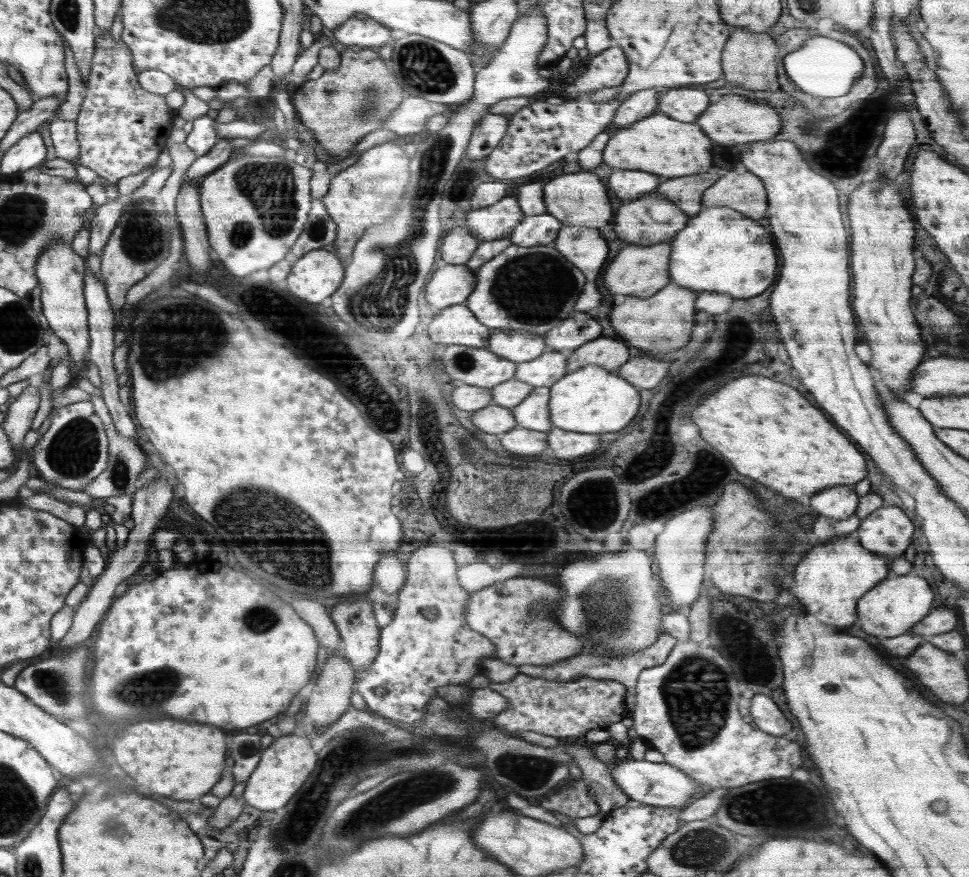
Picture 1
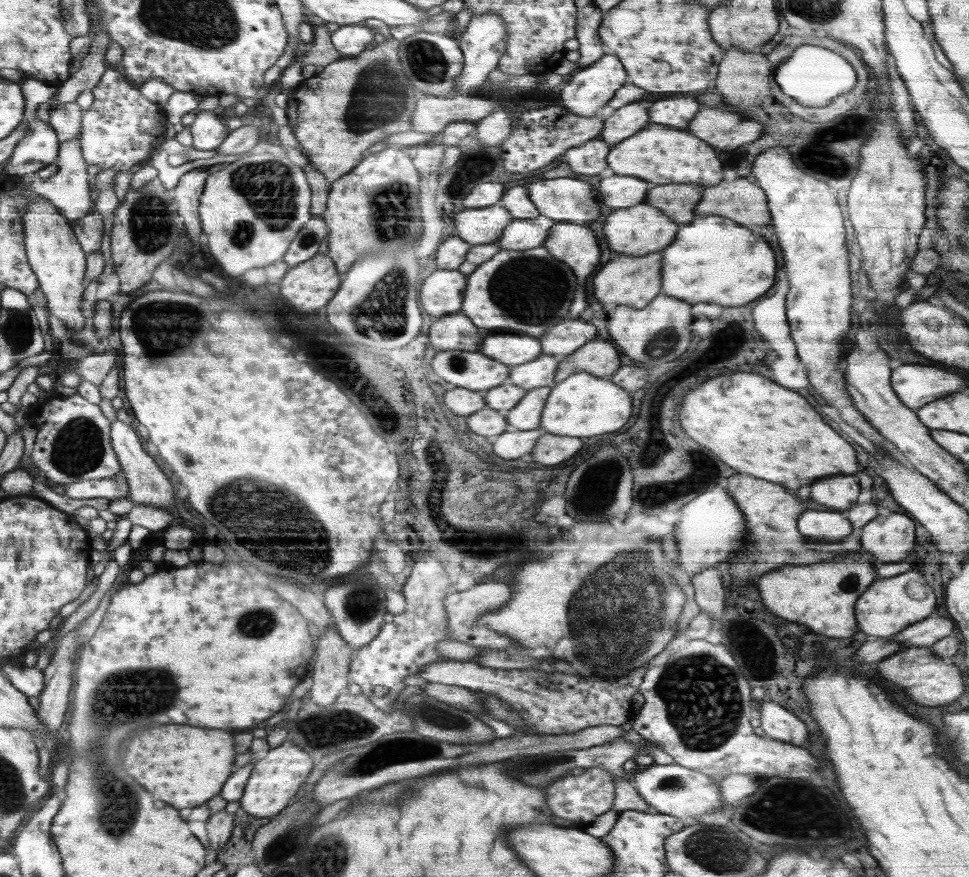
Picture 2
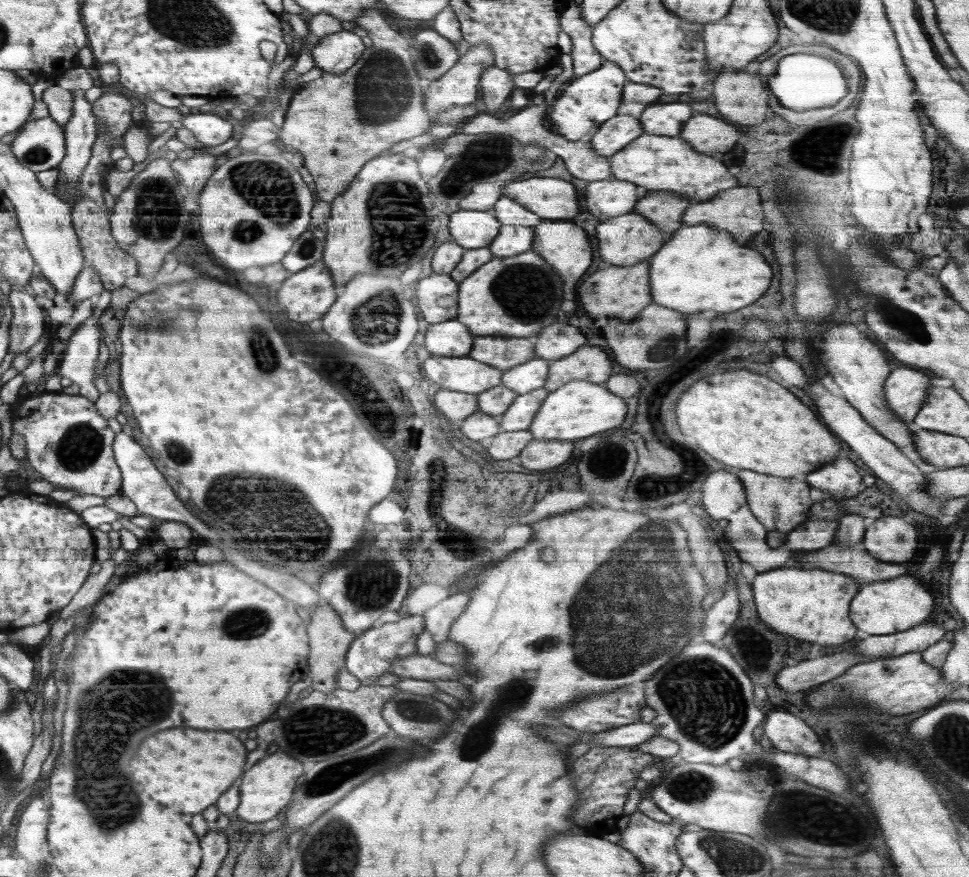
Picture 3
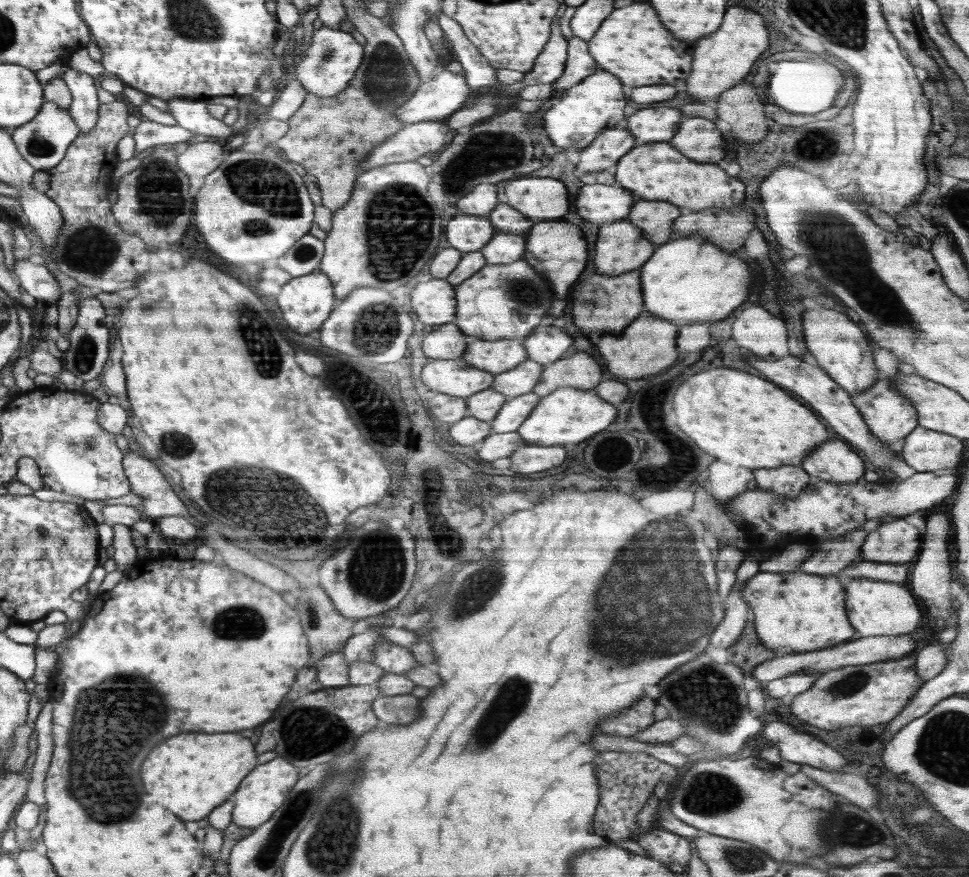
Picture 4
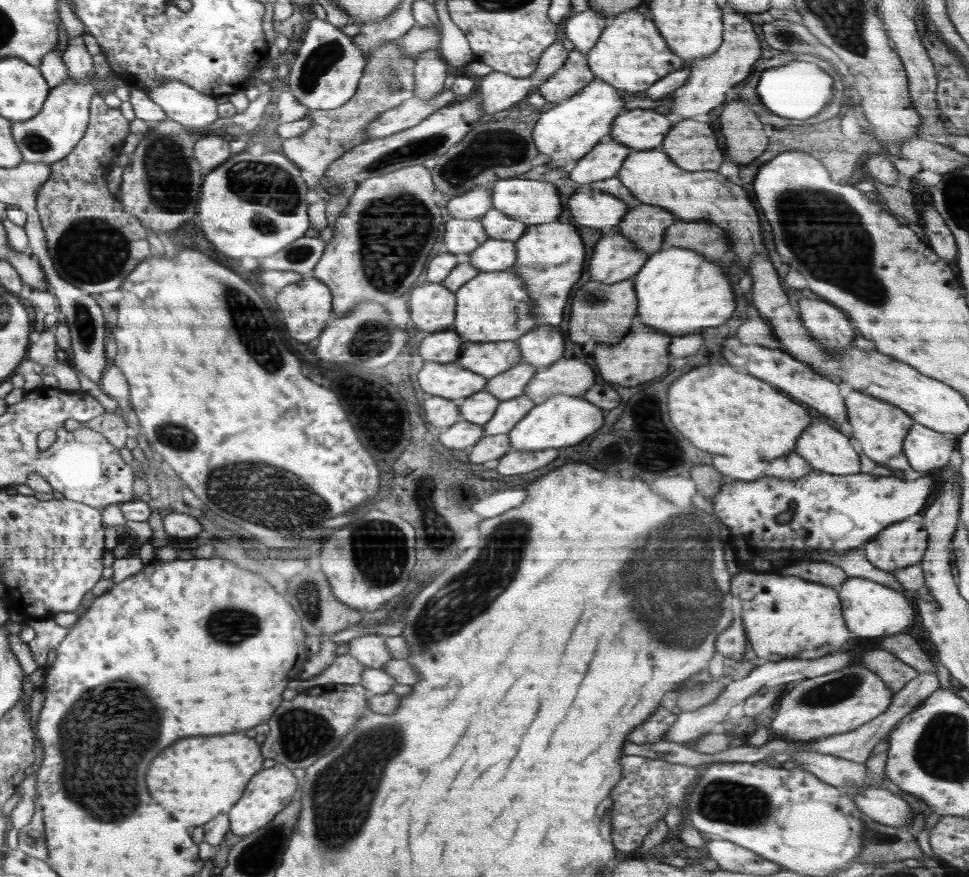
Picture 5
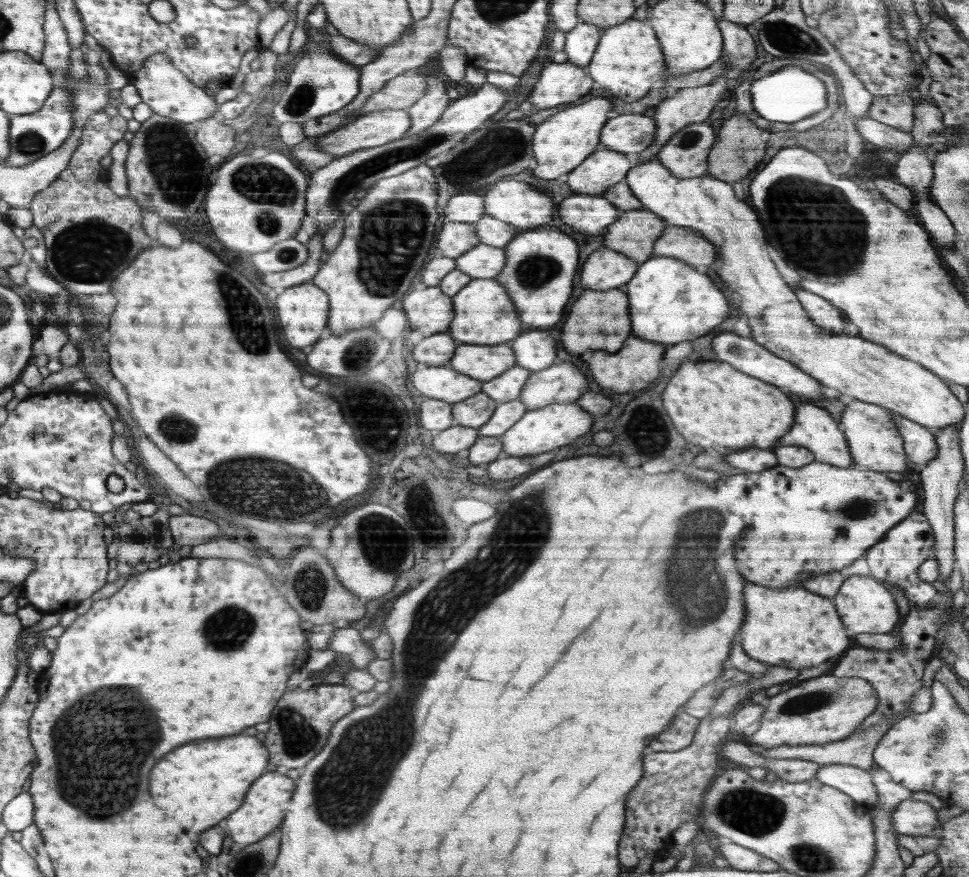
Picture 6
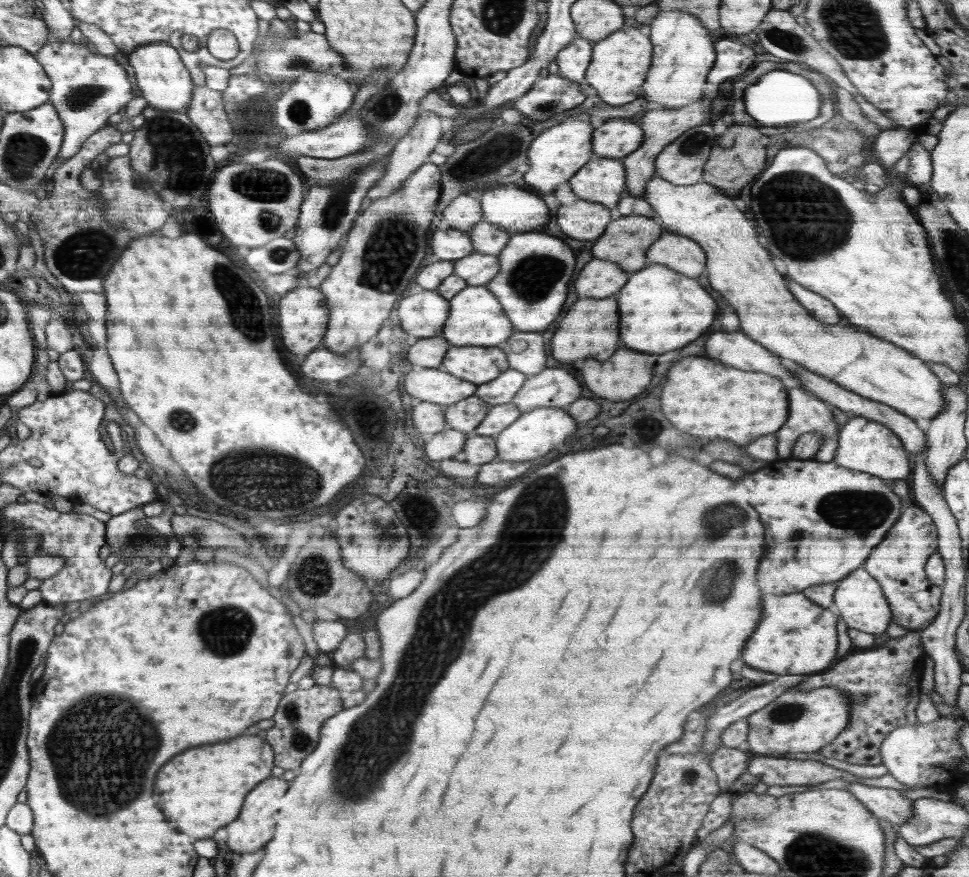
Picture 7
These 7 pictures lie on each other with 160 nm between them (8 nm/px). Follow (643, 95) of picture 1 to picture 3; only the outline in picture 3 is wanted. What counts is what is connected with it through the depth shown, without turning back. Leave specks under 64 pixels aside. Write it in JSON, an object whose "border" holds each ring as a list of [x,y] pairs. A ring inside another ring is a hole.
{"border":[[[617,115],[604,122],[588,139],[596,155],[610,158],[644,133],[640,124],[632,116]]]}

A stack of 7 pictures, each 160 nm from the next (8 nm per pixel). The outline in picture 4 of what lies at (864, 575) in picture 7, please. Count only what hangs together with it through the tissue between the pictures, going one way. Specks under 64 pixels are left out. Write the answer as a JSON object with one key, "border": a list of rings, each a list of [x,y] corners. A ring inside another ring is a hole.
{"border":[[[854,578],[846,588],[846,612],[858,636],[898,636],[914,631],[925,612],[908,585]]]}

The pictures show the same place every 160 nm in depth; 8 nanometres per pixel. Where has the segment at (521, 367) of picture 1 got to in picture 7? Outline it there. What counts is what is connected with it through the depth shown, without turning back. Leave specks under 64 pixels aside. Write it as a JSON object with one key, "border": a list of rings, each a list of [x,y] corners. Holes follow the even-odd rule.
{"border":[[[508,368],[494,380],[477,385],[475,395],[487,402],[490,408],[510,403],[528,378],[523,372]]]}

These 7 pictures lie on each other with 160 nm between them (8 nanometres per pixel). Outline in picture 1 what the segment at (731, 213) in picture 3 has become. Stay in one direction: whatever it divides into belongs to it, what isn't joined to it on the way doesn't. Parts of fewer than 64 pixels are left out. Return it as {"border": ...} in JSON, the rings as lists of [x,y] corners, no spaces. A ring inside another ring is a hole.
{"border":[[[727,171],[708,188],[701,200],[703,208],[727,206],[755,220],[767,216],[767,193],[762,180],[750,171],[744,174]]]}

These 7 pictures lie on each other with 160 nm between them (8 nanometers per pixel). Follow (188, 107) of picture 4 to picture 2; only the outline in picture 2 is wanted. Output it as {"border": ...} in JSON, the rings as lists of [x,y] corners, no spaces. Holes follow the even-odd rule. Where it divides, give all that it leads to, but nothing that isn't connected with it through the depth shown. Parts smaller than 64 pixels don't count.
{"border":[[[199,112],[190,126],[192,132],[192,147],[198,150],[216,150],[228,137],[227,127],[220,122],[220,118],[213,112]]]}

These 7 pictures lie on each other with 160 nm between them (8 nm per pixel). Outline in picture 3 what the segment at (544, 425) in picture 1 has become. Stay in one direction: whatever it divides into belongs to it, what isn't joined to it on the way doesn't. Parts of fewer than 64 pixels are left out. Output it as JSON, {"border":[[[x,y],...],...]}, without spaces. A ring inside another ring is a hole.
{"border":[[[544,388],[518,395],[513,401],[512,406],[498,418],[499,432],[514,432],[516,430],[527,430],[540,410],[543,400],[549,392]]]}

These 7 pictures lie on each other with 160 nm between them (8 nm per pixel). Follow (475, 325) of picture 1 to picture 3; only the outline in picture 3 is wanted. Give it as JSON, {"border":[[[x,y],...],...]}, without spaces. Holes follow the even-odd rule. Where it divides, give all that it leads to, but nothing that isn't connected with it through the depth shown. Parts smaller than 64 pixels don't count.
{"border":[[[450,319],[448,322],[432,324],[426,329],[422,348],[430,354],[464,357],[472,350],[475,337],[467,326]]]}

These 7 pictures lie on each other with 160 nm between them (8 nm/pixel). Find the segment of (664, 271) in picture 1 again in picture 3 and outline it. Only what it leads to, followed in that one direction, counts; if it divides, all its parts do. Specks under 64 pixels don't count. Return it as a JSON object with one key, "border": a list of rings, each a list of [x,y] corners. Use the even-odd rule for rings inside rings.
{"border":[[[650,260],[642,261],[632,266],[606,265],[606,270],[592,272],[576,290],[578,302],[588,312],[590,318],[607,316],[628,321],[636,318],[643,308],[652,303],[650,290]]]}

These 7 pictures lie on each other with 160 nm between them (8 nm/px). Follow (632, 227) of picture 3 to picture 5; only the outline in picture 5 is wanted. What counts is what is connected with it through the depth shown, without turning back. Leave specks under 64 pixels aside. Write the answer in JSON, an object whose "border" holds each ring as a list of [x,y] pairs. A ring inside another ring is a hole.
{"border":[[[614,232],[596,244],[590,260],[590,278],[604,284],[630,279],[640,272],[649,256],[638,250],[628,238]]]}

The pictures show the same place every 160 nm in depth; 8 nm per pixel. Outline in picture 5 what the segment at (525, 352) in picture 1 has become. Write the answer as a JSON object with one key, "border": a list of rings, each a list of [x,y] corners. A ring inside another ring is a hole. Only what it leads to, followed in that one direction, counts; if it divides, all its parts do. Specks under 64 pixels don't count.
{"border":[[[465,341],[461,344],[457,358],[462,368],[480,374],[486,379],[506,372],[522,360],[519,346],[515,341],[502,343]]]}

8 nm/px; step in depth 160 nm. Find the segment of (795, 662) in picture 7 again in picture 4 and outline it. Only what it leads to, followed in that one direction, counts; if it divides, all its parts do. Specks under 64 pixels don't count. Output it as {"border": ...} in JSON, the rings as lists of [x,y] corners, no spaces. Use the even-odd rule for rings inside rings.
{"border":[[[800,570],[796,572],[758,572],[749,578],[742,588],[742,598],[751,605],[754,613],[754,626],[760,642],[770,648],[790,646],[794,652],[810,652],[820,648],[830,648],[840,642],[846,642],[854,636],[854,628],[846,618],[844,608],[844,586],[834,576],[820,578],[817,574],[808,574]]]}

